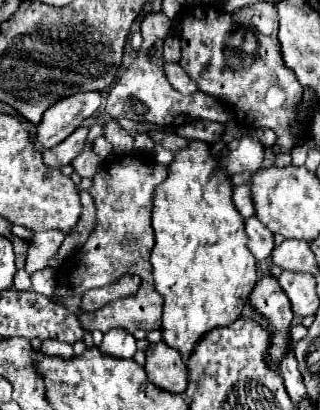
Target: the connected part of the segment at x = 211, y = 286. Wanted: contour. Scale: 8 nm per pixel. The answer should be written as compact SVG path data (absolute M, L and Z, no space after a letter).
M192 141L186 149L176 153L174 163L168 167L168 179L156 189L154 195L154 211L152 211L152 227L156 235L156 245L150 253L154 289L164 299L162 313L162 339L180 351L182 357L190 357L196 343L216 327L232 325L246 301L252 293L258 271L256 259L246 247L248 235L244 231L244 219L236 211L232 203L232 185L228 175L222 171L214 173L218 161L210 155L208 143Z

